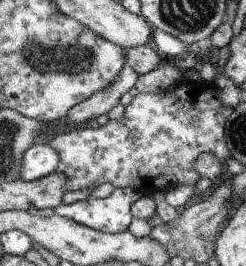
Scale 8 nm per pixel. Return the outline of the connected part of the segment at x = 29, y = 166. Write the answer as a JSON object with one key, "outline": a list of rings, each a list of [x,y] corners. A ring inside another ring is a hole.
{"outline":[[[33,144],[23,152],[21,166],[21,178],[19,181],[35,181],[55,173],[59,165],[59,154],[47,146],[47,144]]]}

